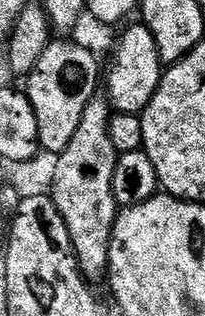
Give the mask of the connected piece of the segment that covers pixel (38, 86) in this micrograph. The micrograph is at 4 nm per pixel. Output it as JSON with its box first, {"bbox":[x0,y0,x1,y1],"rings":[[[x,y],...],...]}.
{"bbox":[24,40,84,154],"rings":[[[51,40],[50,45],[39,59],[38,68],[29,76],[25,82],[24,92],[35,109],[36,122],[39,123],[39,143],[47,153],[59,154],[68,147],[72,135],[76,135],[76,127],[80,127],[80,115],[84,115],[84,107],[80,103],[72,103],[72,97],[68,89],[62,85],[62,69],[64,63],[72,63],[76,59],[74,43],[68,41]]]}

